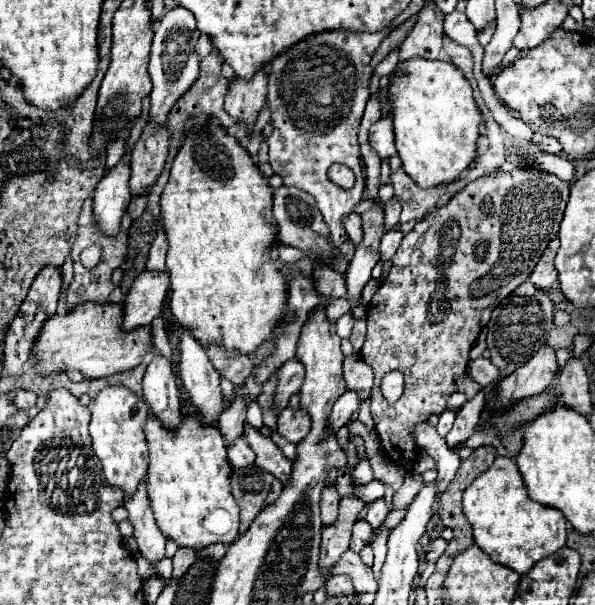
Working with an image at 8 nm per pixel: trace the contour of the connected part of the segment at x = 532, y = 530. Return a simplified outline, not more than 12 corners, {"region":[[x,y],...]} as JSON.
{"region":[[513,458],[463,492],[475,544],[525,574],[567,520],[527,496]]}

